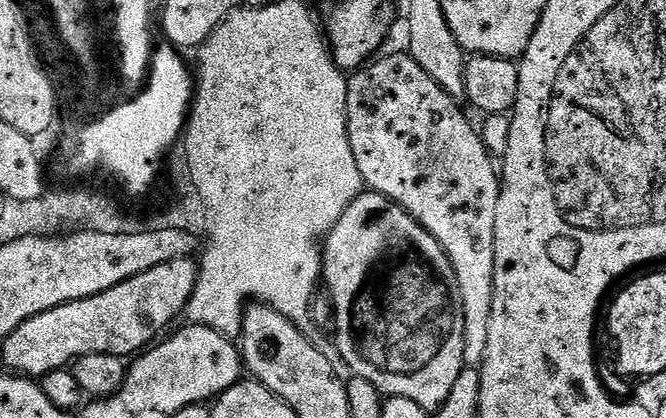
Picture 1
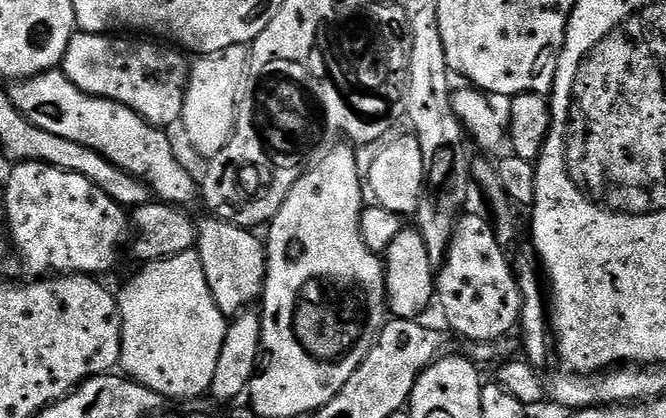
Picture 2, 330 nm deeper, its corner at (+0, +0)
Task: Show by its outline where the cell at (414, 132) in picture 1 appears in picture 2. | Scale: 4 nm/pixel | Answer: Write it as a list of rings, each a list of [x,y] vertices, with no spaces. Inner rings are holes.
[[[461,215],[452,232],[448,255],[435,277],[435,295],[448,324],[468,342],[500,342],[520,323],[520,295],[516,275],[508,265],[504,245],[498,242],[495,227],[480,216]]]

